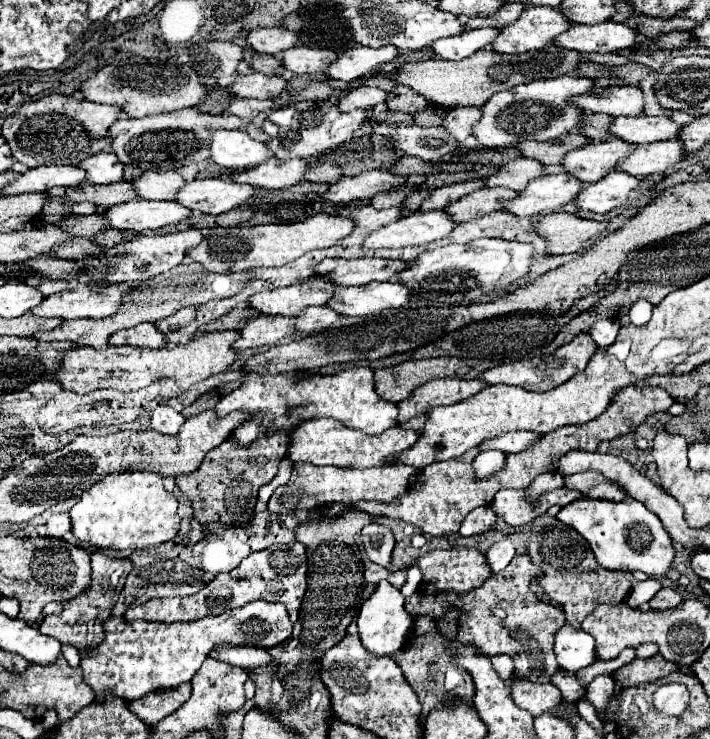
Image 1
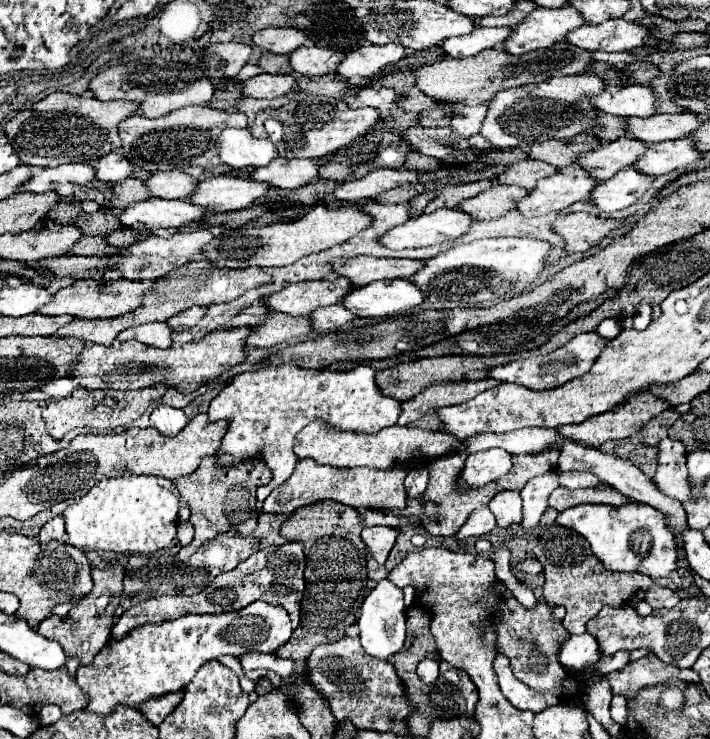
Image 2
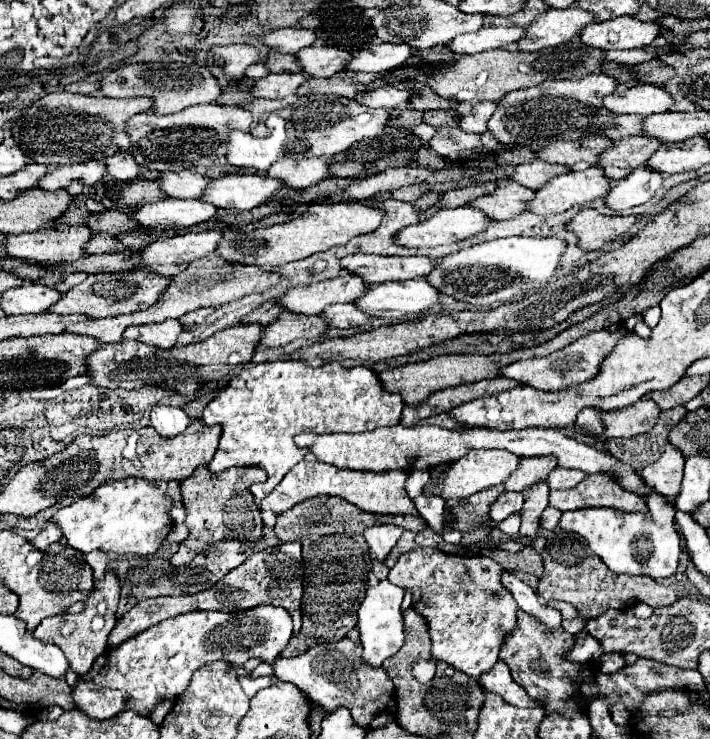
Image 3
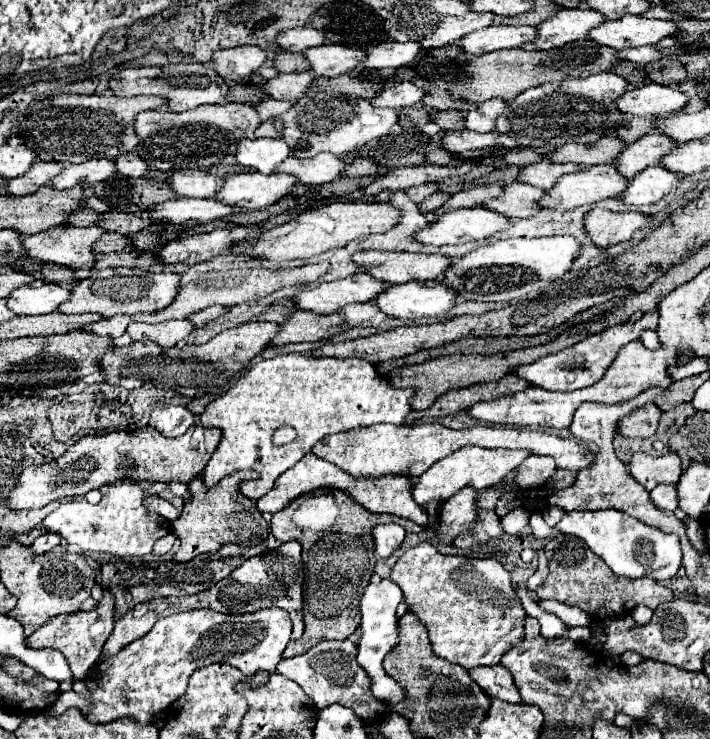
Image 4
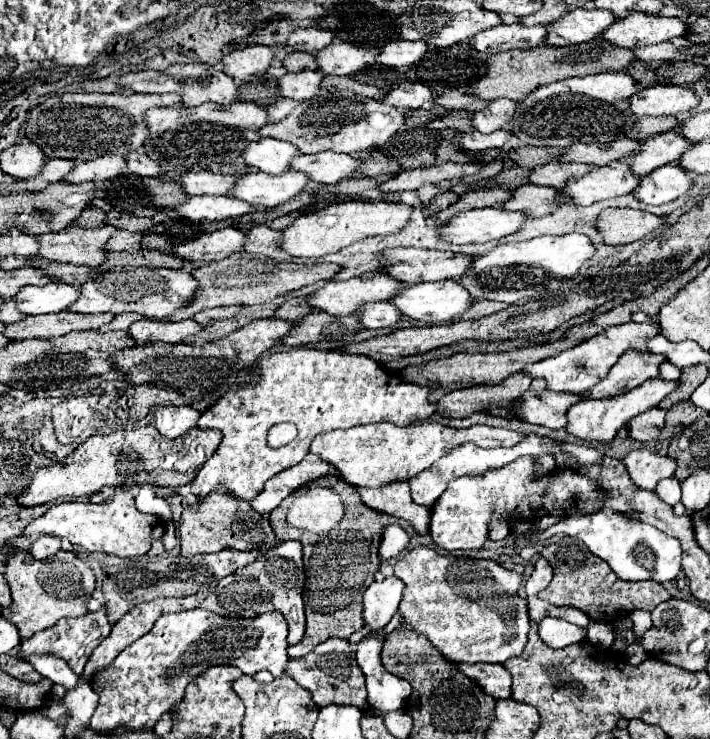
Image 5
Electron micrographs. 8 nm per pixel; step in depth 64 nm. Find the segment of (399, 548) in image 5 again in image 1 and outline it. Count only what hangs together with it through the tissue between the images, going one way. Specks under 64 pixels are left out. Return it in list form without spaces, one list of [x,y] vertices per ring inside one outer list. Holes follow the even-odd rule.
[[[368,524],[362,528],[362,544],[368,552],[368,558],[374,564],[388,566],[390,554],[394,548],[394,534],[390,528],[380,524]]]

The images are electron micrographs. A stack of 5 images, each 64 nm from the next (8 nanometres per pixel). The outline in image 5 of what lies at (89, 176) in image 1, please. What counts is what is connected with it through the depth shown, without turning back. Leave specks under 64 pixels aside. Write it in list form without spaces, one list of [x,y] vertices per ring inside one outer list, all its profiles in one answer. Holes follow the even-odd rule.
[[[130,152],[128,156],[128,168],[138,174],[138,176],[160,176],[164,174],[164,166],[162,164],[156,164],[156,160],[148,158],[146,154],[140,154],[140,152]]]

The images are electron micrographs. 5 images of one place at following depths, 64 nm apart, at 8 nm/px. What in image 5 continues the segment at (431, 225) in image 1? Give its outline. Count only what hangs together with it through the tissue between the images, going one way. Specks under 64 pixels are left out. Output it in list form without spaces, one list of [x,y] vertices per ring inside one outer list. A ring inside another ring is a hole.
[[[480,208],[460,212],[446,226],[440,228],[442,238],[454,244],[490,242],[494,238],[510,236],[524,226],[528,216],[524,212],[508,212],[504,208]]]

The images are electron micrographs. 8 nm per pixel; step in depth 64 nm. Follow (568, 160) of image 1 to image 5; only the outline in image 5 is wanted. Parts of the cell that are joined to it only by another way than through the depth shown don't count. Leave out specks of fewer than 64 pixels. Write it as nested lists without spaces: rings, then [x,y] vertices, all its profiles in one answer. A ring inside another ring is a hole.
[[[664,132],[646,140],[640,152],[628,158],[628,164],[636,176],[648,176],[648,172],[680,160],[680,156],[692,148],[692,144],[694,142],[684,140],[684,136],[678,132]]]

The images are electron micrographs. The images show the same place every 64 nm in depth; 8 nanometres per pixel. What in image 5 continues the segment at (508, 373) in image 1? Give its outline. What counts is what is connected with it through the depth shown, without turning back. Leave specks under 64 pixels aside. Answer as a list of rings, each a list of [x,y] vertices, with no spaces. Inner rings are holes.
[[[628,322],[622,326],[614,326],[570,350],[564,350],[548,360],[530,364],[528,368],[524,368],[526,374],[538,376],[538,378],[546,378],[548,380],[548,388],[556,390],[556,392],[584,392],[592,386],[596,386],[608,372],[610,368],[616,364],[616,360],[620,360],[620,356],[626,350],[638,348],[638,352],[648,352],[648,340],[652,336],[658,334],[658,328],[652,324],[636,324],[636,322]]]

